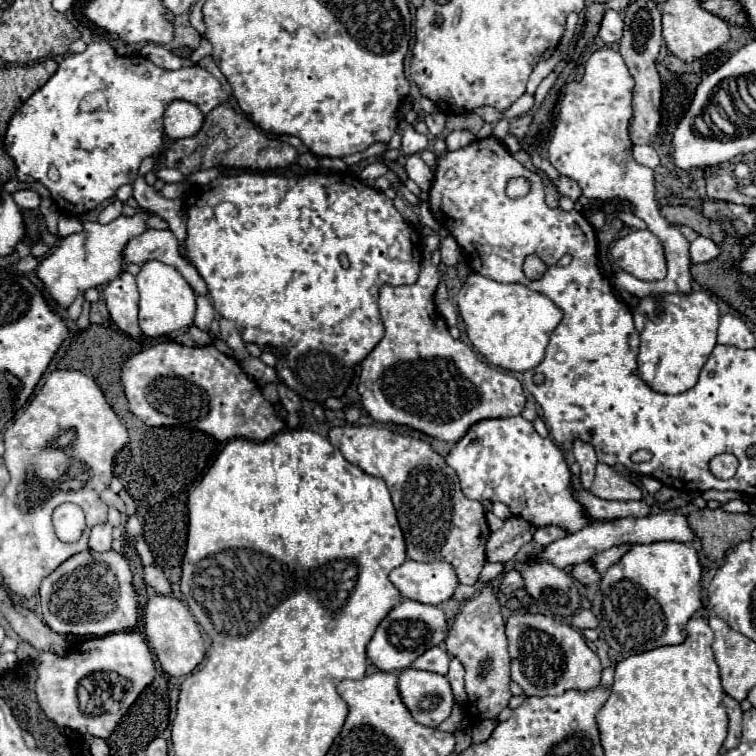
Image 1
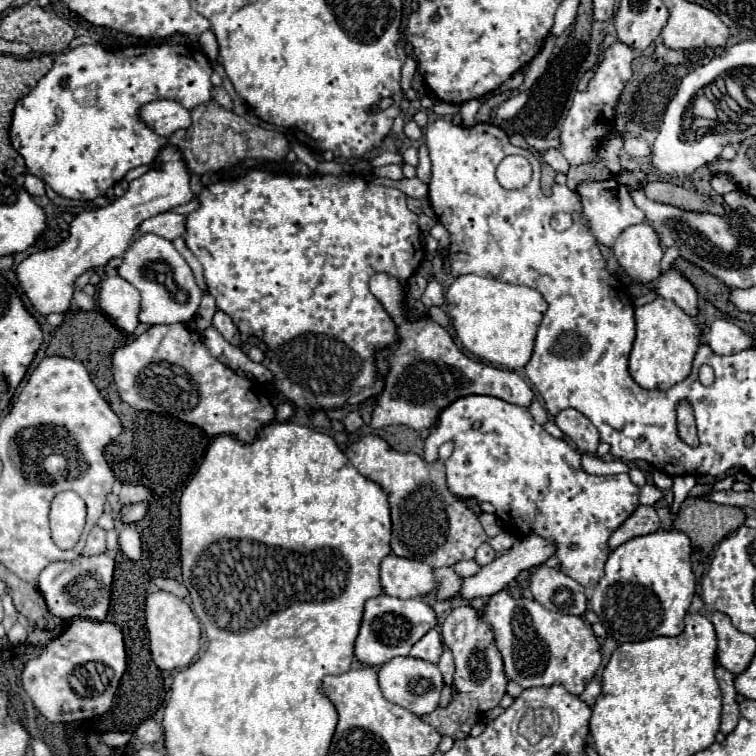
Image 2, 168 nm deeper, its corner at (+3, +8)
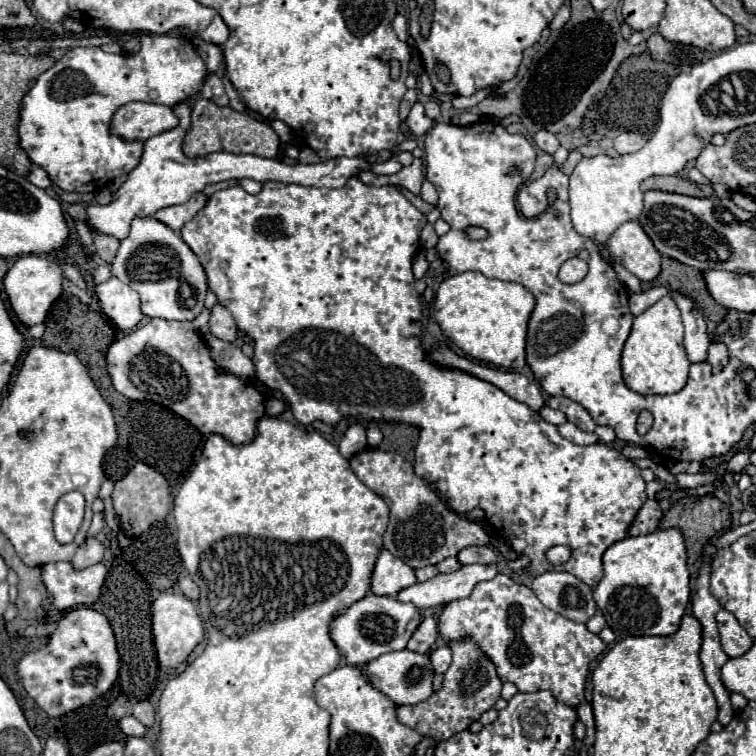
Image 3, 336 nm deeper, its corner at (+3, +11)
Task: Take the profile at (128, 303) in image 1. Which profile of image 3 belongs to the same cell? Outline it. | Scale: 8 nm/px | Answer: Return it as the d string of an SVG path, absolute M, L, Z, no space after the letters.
M114 276L96 286L96 296L103 314L118 330L132 330L144 318L136 292Z

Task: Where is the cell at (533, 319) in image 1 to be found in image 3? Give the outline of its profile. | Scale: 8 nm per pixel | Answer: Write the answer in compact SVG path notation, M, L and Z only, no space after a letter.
M462 272L446 278L438 286L434 310L442 332L468 356L506 370L526 366L524 344L534 296L522 284L486 278L480 272Z

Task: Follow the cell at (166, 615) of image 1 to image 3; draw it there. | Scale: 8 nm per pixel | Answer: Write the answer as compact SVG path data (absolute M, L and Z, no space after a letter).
M172 590L162 592L152 604L152 634L154 634L154 646L160 666L162 668L180 666L192 654L196 644L204 638L204 626L196 612L194 602L180 592L172 592Z

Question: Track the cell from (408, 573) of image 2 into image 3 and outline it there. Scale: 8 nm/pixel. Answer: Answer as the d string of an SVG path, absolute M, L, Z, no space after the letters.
M382 550L372 570L370 592L376 596L396 596L412 584L416 584L414 570L400 558L394 558L388 550Z

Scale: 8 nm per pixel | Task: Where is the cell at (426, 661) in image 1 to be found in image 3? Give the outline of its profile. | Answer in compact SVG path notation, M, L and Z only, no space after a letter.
M424 616L422 622L420 622L420 626L416 628L416 632L408 640L408 650L426 654L426 652L430 652L432 644L436 642L436 638L438 638L436 620L432 616Z

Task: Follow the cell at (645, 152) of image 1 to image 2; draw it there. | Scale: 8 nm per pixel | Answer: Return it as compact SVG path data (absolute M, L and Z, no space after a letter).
M636 137L624 139L624 151L634 159L644 159L644 157L648 157L652 153L648 141L646 139L636 139Z

